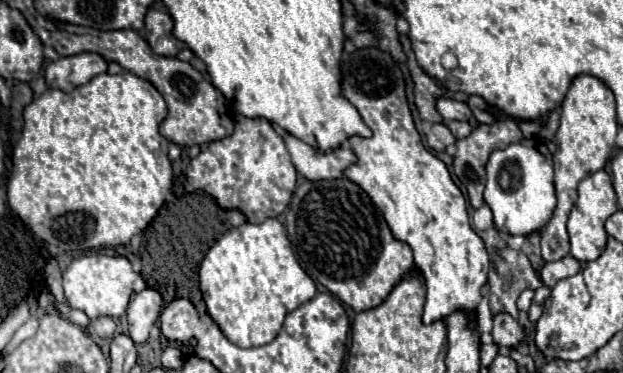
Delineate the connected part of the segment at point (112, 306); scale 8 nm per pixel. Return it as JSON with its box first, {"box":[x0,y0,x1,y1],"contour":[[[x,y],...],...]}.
{"box":[64,255,138,319],"contour":[[[84,255],[74,259],[64,271],[64,295],[74,309],[84,311],[90,319],[98,319],[102,315],[122,317],[126,313],[130,295],[134,293],[132,285],[138,273],[132,269],[132,263],[126,257],[110,257],[110,255]]]}

